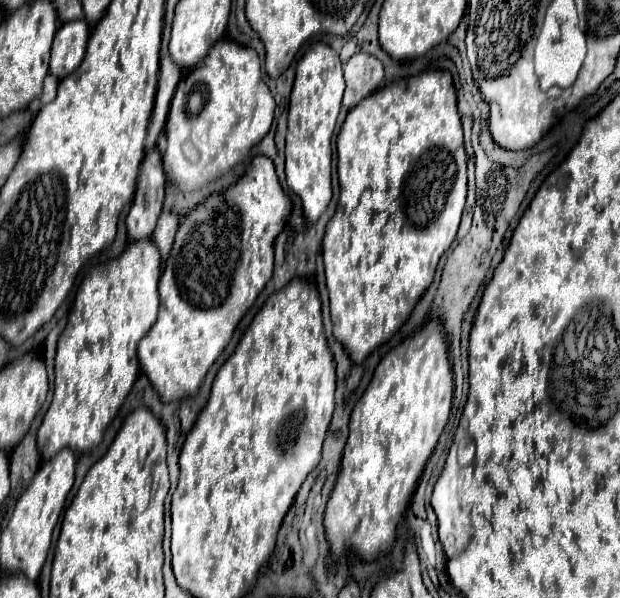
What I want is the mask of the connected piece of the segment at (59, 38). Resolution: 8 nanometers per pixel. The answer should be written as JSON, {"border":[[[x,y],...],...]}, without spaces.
{"border":[[[70,21],[58,29],[50,53],[50,73],[54,77],[64,79],[72,71],[76,71],[86,55],[88,37],[90,27],[86,21]]]}

